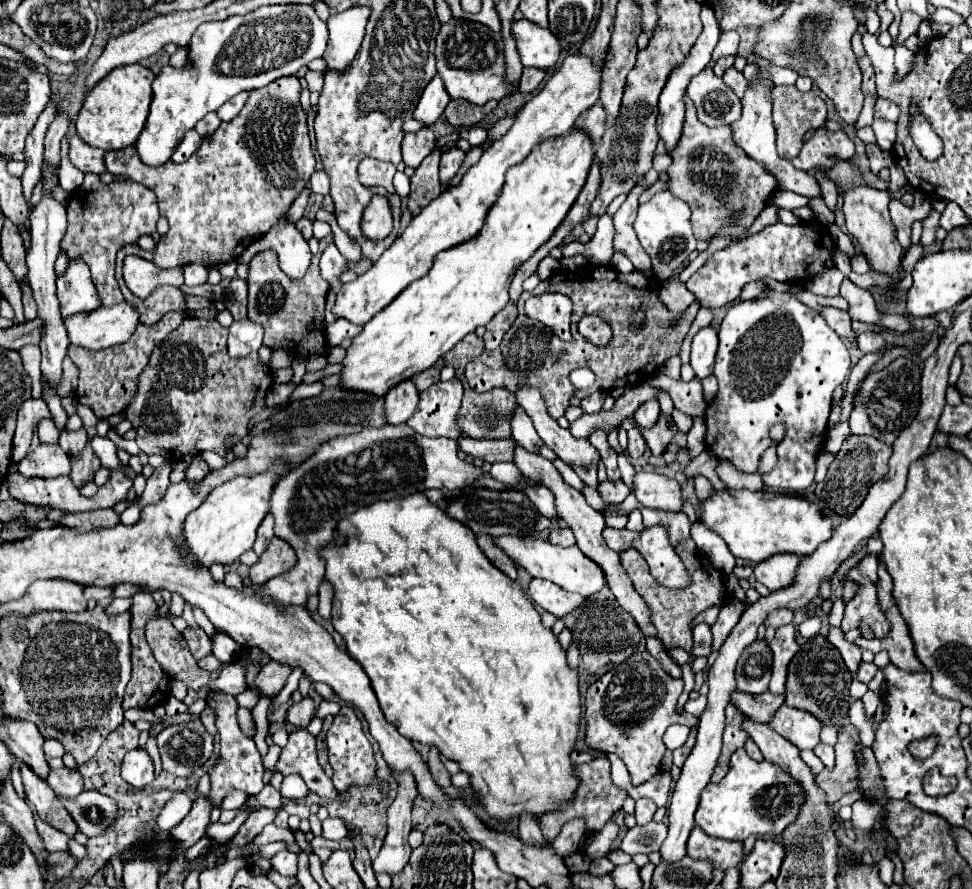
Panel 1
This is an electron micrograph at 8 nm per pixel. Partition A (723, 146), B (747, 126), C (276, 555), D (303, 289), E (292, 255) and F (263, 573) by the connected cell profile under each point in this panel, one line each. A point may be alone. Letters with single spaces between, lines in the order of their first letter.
A
B
C F
D
E

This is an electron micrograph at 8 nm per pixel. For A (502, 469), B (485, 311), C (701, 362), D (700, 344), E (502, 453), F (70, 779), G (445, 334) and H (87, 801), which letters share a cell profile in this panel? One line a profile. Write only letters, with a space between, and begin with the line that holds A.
A
B G
C D
E
F
H

